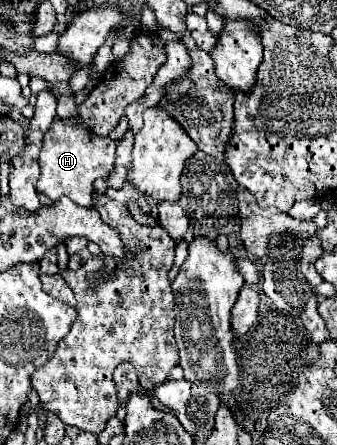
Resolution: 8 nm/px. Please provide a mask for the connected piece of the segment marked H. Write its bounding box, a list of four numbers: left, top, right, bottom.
[35,120,117,208]

